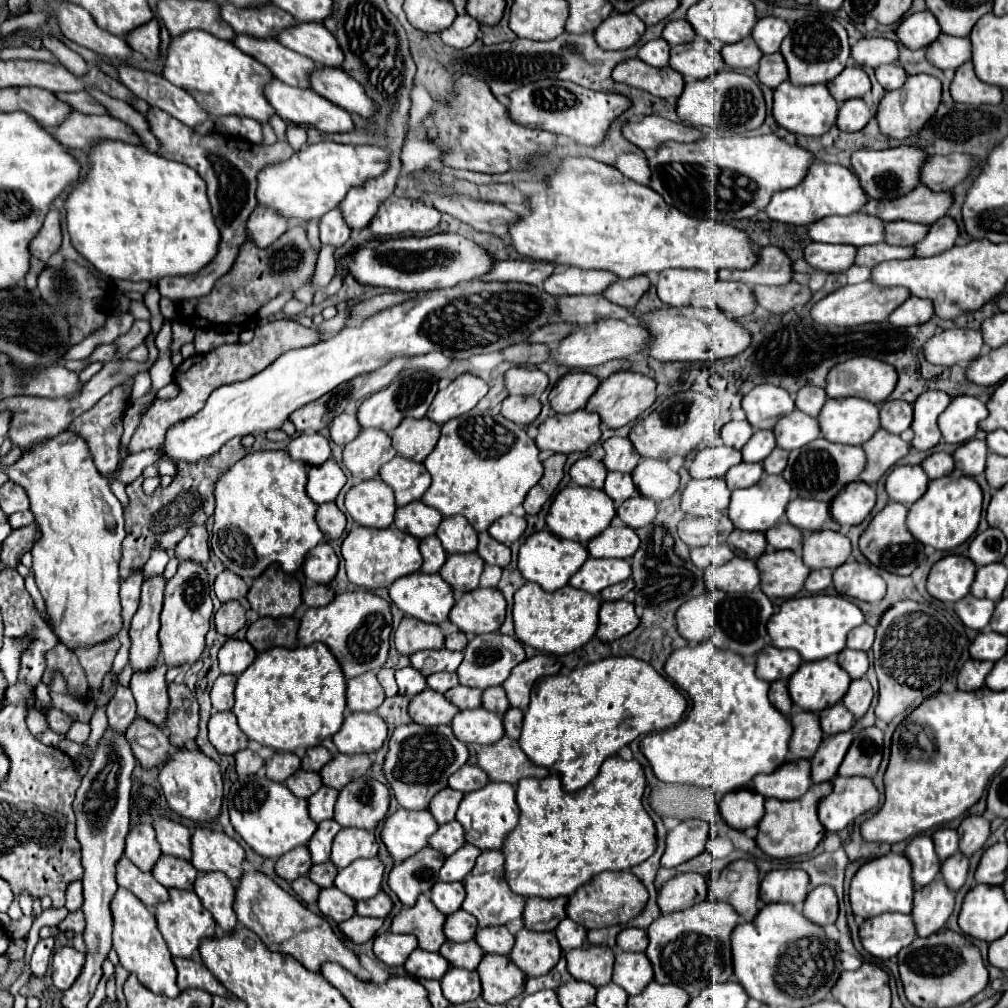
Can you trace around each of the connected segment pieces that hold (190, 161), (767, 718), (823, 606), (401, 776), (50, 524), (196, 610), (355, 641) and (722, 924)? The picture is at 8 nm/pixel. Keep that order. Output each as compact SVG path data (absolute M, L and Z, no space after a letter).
M150 107L146 113L146 121L150 125L152 135L158 139L160 149L158 155L170 161L178 161L178 163L186 163L188 167L196 169L200 173L200 177L206 181L208 185L208 199L212 205L212 213L216 217L216 225L222 233L222 241L220 241L220 249L218 255L214 257L214 261L204 267L202 271L194 273L194 275L186 275L186 277L166 277L158 281L158 291L162 297L172 299L176 305L184 303L186 299L194 299L194 297L204 297L212 291L214 283L232 269L236 257L238 257L238 249L240 245L246 241L248 237L248 227L246 221L250 217L250 213L256 209L258 201L256 201L256 175L268 167L268 165L276 165L280 161L286 161L288 157L292 157L292 147L284 141L284 143L274 143L270 147L264 147L264 151L248 151L238 143L230 143L224 135L218 133L208 133L208 135L198 135L196 131L192 131L190 127L186 127L184 123L176 121L172 115L164 113L162 109Z
M712 641L698 643L694 647L676 649L664 663L664 673L680 687L686 689L692 703L692 713L688 719L678 725L650 733L642 739L640 749L648 759L654 775L664 783L688 783L698 787L710 787L714 793L728 793L734 789L744 789L750 785L752 777L758 773L772 773L784 761L788 753L788 741L792 735L792 727L788 719L772 707L768 698L770 684L760 681L754 675L754 665L746 663L742 655L732 651L720 651Z
M808 595L786 599L780 611L768 621L768 635L778 649L796 649L804 661L818 661L840 653L846 647L846 635L852 627L864 623L862 611L846 597L832 595Z
M418 723L394 729L384 759L384 775L404 809L428 809L428 801L448 785L448 777L468 761L468 749L452 733L450 725L424 727Z
M62 431L54 439L34 445L30 451L24 451L22 459L14 465L6 467L4 473L16 485L22 485L30 497L30 511L36 517L40 527L40 537L32 547L34 565L32 571L36 575L36 585L46 603L46 617L50 621L50 629L56 639L66 645L70 651L78 647L94 647L118 635L122 629L122 605L118 597L120 575L120 545L124 539L124 517L122 505L110 491L110 483L106 477L98 473L92 465L92 457L88 457L88 447L76 433Z
M184 561L178 565L178 573L168 581L164 591L164 609L160 613L160 653L166 667L182 667L194 665L204 647L206 647L206 633L210 629L212 617L212 599L210 599L210 585L208 575L202 565L192 565L192 561Z
M346 591L336 595L334 601L326 607L306 609L298 631L298 641L300 645L312 645L314 641L328 645L332 655L338 659L346 679L352 679L366 671L384 667L388 659L390 631L392 615L388 601L370 591Z
M702 901L684 911L660 915L648 927L650 943L646 947L646 955L654 969L654 979L658 983L678 985L690 997L714 981L730 981L734 977L730 933L738 923L740 915L732 909L732 905L720 901Z

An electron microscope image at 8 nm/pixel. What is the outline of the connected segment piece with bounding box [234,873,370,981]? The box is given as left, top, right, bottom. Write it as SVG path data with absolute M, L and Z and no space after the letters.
M244 873L236 887L236 903L234 911L242 927L252 929L262 943L276 953L292 955L298 963L302 963L308 971L320 971L322 963L332 961L348 969L362 981L370 981L370 973L360 965L354 951L350 951L332 931L328 921L310 909L306 909L300 901L282 891L270 877L262 873Z

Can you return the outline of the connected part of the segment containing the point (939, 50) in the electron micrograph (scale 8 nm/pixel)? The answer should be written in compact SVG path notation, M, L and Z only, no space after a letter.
M940 35L928 49L926 59L938 69L958 69L962 63L970 61L972 45L968 37Z

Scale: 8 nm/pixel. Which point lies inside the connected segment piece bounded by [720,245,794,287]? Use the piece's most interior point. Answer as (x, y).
(775, 267)

